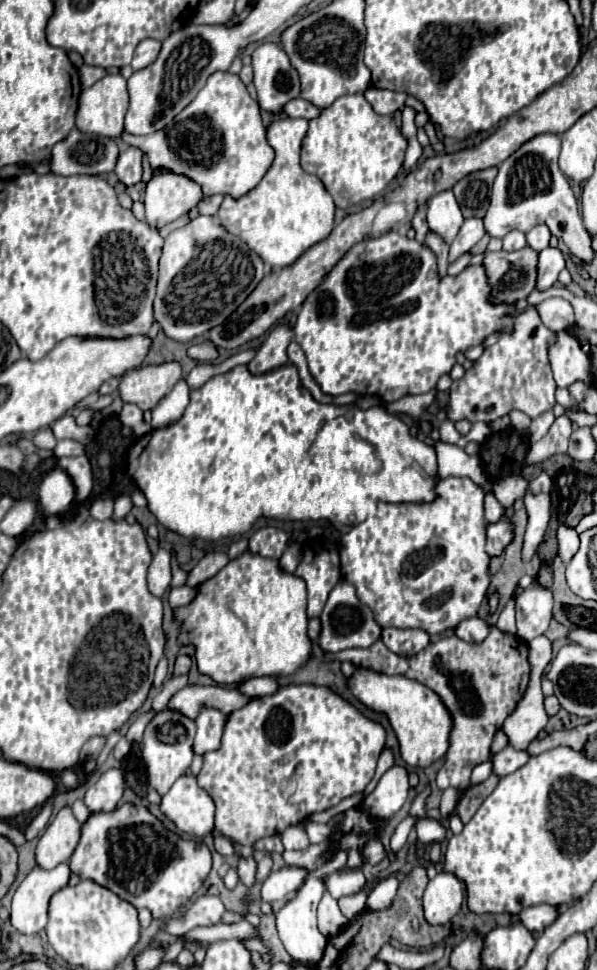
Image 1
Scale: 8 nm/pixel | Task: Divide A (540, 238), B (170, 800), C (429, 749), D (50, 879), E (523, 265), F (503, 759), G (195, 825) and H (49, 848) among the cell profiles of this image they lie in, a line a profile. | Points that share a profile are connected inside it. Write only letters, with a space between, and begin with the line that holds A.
A
B G
C
D
E
F
H

